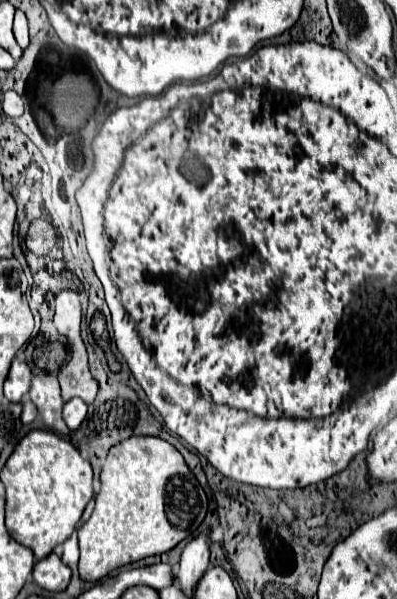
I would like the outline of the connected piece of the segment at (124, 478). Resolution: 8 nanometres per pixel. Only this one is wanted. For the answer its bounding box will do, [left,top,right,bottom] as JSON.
[78,436,208,582]

